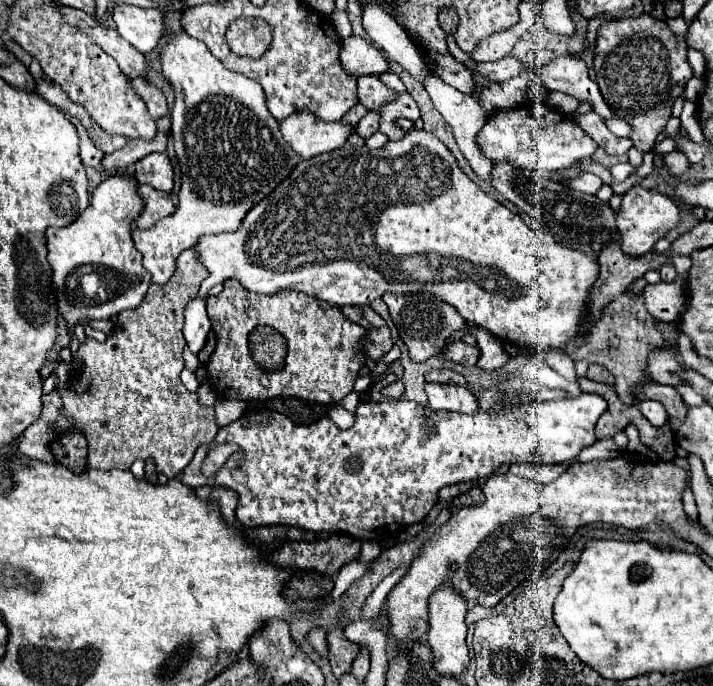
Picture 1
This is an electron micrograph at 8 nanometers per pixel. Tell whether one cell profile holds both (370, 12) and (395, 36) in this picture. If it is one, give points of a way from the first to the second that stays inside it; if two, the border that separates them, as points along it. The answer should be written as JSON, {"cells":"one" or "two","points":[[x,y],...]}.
{"cells":"one","points":[[381,26]]}

